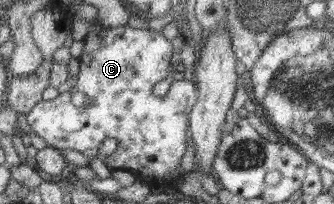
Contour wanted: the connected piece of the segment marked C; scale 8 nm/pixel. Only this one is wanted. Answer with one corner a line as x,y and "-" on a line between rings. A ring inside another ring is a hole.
92,22
88,26
85,38
83,38
83,51
79,56
80,74
75,88
70,92
64,92
54,100
41,100
27,114
27,122
38,136
42,136
48,146
59,151
74,150
87,156
89,159
96,156
98,147
106,138
116,138
117,148
104,158
111,169
127,170
138,180
146,183
150,188
154,186
165,188
174,185
180,177
176,179
180,172
180,158
186,152
188,146
188,104
190,110
197,102
197,86
191,82
190,77
184,80
172,80
169,92
164,98
154,96
152,88
156,82
164,82
168,78
168,66
172,58
172,42
166,40
160,32
154,30
139,30
122,26
118,28
104,28
97,22
-
74,92
81,92
89,99
87,105
76,107
71,99

